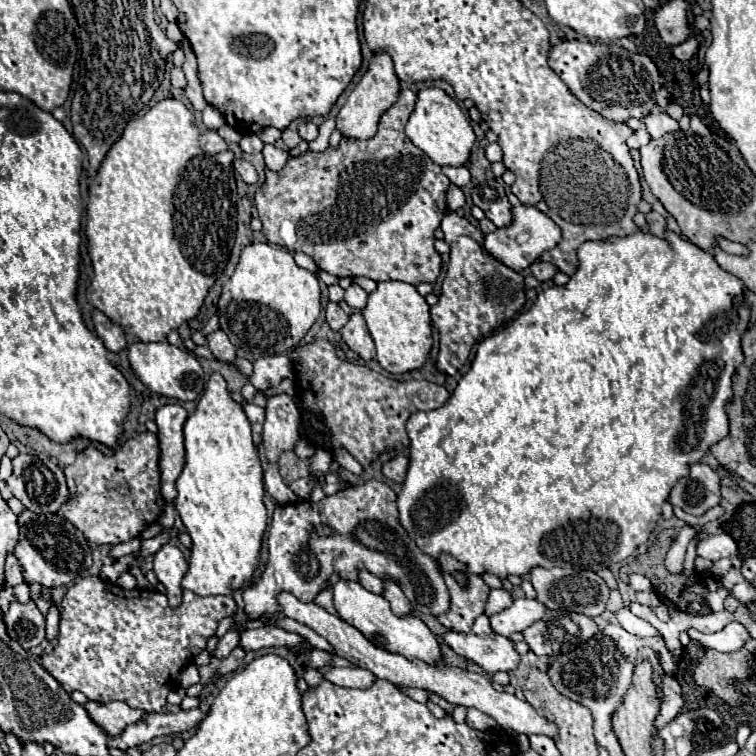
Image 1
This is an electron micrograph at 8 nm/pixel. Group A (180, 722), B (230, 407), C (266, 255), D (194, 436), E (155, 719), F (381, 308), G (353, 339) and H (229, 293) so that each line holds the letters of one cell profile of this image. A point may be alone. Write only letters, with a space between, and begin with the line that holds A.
A E
B D
C H
F
G

